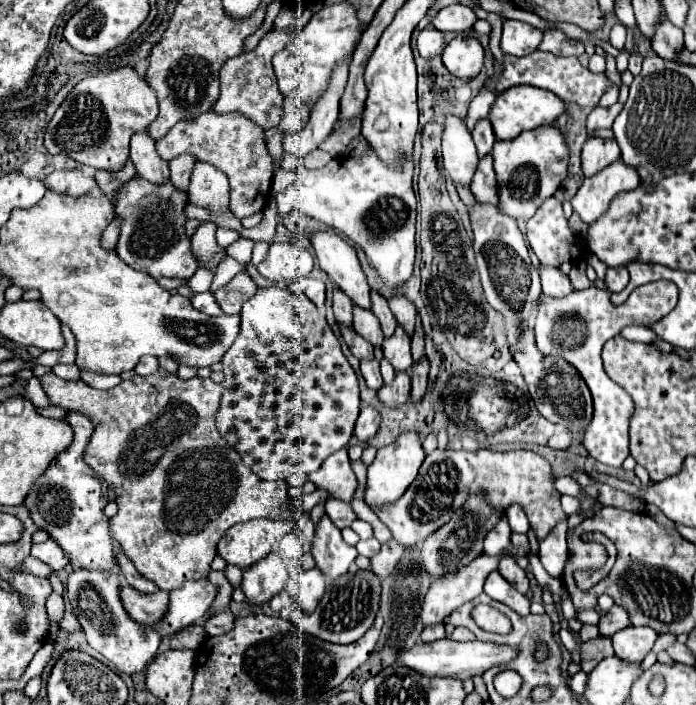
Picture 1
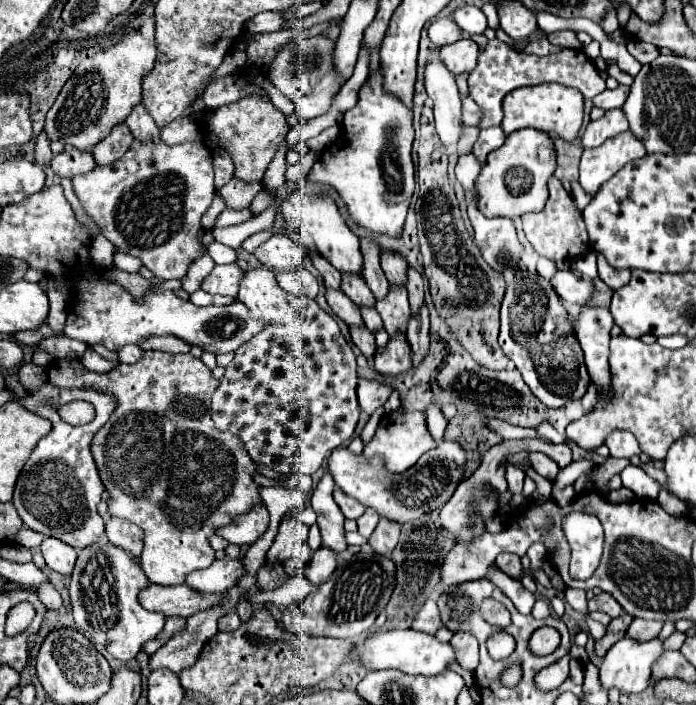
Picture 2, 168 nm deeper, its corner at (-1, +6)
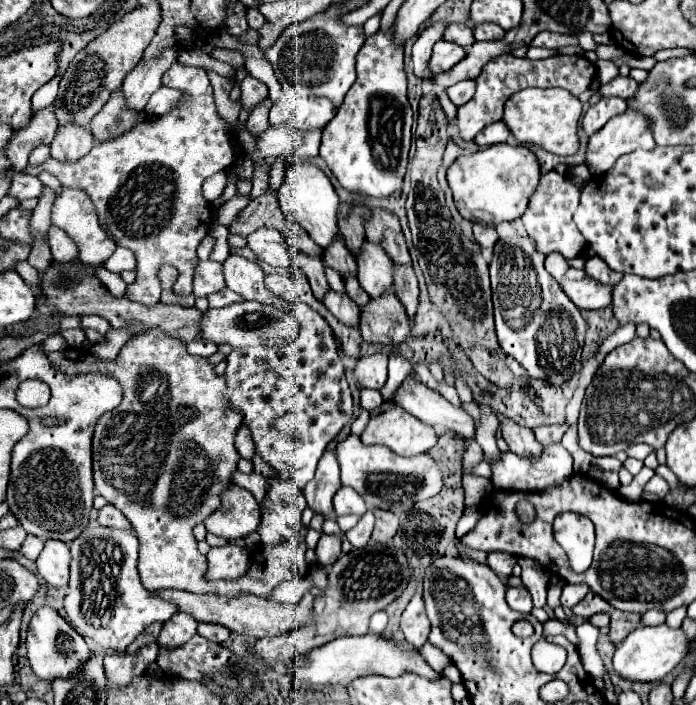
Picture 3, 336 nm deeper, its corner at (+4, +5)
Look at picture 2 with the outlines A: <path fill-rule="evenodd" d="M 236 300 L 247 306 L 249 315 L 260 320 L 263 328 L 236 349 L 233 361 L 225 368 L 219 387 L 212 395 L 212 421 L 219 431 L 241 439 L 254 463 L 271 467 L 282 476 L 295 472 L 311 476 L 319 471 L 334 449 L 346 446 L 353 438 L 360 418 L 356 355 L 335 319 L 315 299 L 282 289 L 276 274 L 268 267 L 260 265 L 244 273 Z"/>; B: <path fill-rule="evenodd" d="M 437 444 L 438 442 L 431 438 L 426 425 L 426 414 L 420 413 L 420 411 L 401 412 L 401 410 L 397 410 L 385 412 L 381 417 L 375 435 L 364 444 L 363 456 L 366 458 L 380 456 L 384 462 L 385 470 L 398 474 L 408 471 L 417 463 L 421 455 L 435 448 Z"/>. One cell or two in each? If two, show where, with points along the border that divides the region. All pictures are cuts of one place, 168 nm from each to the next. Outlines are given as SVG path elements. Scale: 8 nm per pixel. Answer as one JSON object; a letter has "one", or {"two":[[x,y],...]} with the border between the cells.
{"A":"one","B":"one"}

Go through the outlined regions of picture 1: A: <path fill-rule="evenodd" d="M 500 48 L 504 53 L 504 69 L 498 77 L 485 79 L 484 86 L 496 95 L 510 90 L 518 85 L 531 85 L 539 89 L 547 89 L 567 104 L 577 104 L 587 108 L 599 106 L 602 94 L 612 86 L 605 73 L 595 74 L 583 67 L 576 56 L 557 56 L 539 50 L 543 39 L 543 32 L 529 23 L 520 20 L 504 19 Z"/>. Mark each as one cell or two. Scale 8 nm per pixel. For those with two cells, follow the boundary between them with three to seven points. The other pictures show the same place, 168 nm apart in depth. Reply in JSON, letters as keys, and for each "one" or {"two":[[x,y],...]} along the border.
{"A":{"two":[[538,50],[523,56],[504,54]]}}

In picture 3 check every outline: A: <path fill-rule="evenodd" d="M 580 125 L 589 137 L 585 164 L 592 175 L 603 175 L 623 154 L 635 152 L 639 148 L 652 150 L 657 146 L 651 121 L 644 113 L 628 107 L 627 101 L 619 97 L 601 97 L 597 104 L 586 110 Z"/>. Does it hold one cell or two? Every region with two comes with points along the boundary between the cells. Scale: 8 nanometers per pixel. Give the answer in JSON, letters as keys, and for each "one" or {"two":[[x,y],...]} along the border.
{"A":{"two":[[627,107],[608,121],[588,136]]}}

